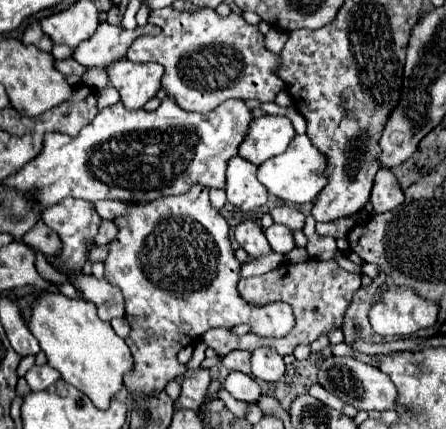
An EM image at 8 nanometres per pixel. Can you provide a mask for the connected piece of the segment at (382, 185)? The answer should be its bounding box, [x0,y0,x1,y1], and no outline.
[369,168,403,214]

